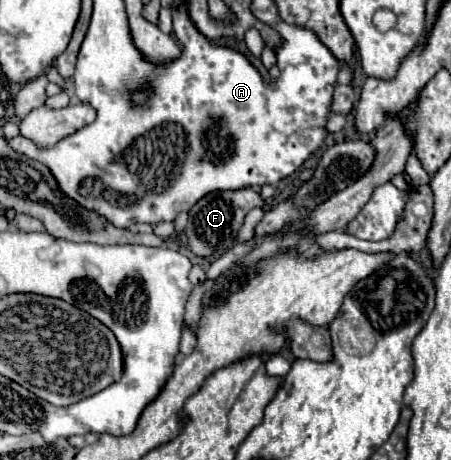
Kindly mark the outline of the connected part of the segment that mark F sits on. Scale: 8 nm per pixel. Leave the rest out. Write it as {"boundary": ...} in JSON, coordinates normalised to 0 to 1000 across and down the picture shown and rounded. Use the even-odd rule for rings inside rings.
{"boundary":[[[543,409],[543,413],[503,413],[503,417],[468,417],[450,426],[424,457],[419,457],[419,478],[410,496],[410,513],[419,522],[419,539],[437,557],[468,557],[486,552],[517,539],[521,517],[530,496],[539,491],[539,478],[548,461],[565,448],[583,448],[588,435],[574,426],[574,413],[565,409]]]}

